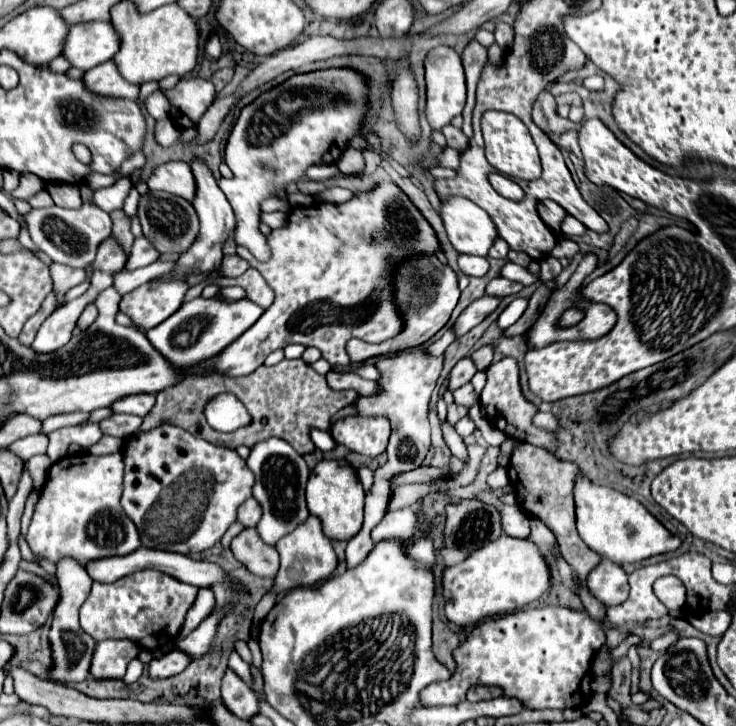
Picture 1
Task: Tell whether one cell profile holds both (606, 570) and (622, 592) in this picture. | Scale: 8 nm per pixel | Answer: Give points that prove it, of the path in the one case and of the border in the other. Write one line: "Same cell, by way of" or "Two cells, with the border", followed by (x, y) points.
Same cell, by way of (610, 587)

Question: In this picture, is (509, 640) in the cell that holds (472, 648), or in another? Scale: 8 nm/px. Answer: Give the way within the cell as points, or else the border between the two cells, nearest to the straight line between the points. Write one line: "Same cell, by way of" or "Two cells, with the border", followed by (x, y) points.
Same cell, by way of (507, 644)

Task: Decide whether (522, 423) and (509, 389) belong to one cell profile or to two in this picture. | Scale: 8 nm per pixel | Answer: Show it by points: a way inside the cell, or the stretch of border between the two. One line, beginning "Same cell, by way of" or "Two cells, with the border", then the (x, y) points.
Same cell, by way of (520, 406)

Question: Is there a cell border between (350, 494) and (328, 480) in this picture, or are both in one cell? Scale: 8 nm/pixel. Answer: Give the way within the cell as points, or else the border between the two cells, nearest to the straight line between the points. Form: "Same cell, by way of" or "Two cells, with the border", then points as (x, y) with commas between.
Same cell, by way of (352, 488)

